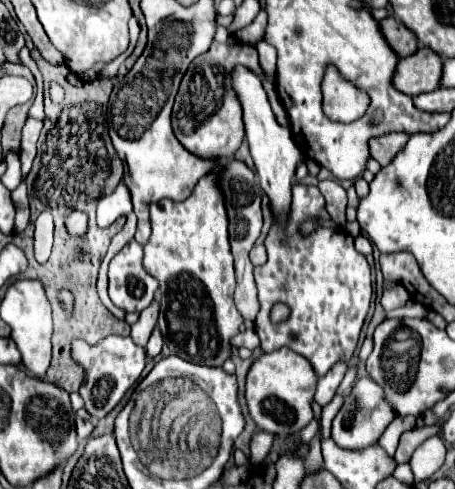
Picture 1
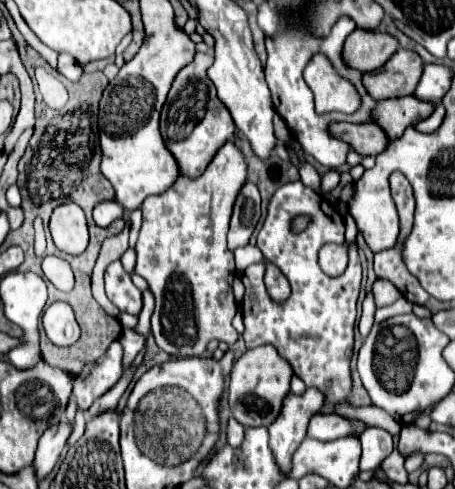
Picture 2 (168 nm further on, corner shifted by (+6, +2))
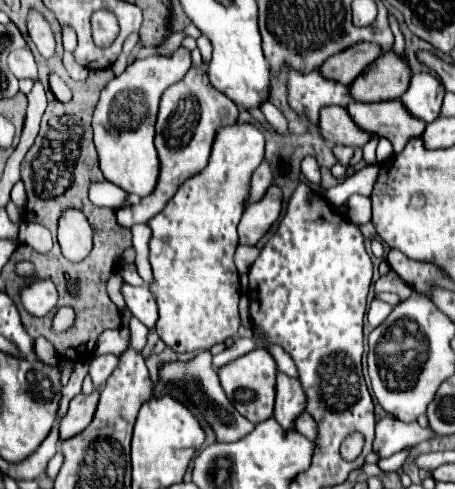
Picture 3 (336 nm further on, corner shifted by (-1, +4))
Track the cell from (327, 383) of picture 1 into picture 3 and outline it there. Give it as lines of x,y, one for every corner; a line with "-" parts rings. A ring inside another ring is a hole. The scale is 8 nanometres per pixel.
277,372
273,418
283,428
293,428
295,416
299,416
299,412
303,410
305,410
305,396
303,396
303,390
299,388
299,380
283,372

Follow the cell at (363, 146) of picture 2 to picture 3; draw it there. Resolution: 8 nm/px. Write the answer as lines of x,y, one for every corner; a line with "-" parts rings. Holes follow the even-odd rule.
325,106
319,112
319,134
329,144
343,144
343,146
363,146
371,134
363,132
355,126
351,116
341,106

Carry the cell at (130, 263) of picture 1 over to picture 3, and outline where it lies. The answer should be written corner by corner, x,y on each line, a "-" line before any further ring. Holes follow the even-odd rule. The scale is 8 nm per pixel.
123,286
125,304
131,310
131,314
141,320
147,328
155,328
157,324
157,302
155,296
149,292
147,286

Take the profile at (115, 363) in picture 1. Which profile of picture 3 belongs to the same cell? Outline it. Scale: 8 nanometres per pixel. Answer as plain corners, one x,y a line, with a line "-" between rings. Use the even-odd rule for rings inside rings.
103,354
103,356
95,356
91,360
91,368
89,368
89,374
93,378
93,384
95,388
103,388
105,380
111,376
111,372
115,370
115,364
117,364
117,356
113,354

